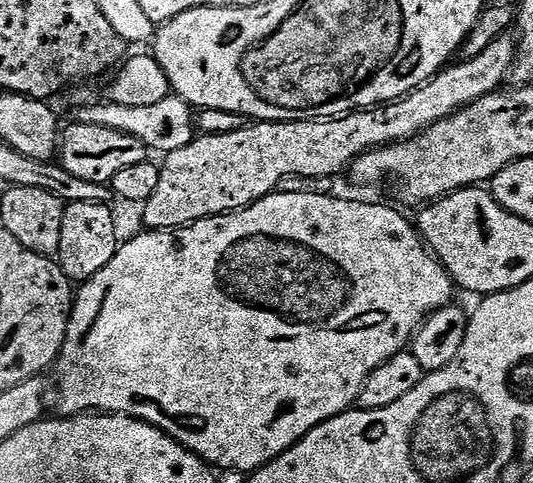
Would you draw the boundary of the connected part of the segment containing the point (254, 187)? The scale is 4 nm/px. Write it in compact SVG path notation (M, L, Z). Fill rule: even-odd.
M507 33L496 37L496 41L492 41L483 51L476 53L476 57L443 67L427 83L420 84L415 91L410 91L402 99L395 99L393 103L367 107L364 111L352 111L349 115L340 115L336 119L309 119L295 123L258 121L253 125L246 125L250 127L242 127L239 131L226 131L223 135L199 134L188 145L184 145L184 149L176 149L161 160L160 185L156 185L156 193L152 193L143 209L145 226L151 231L169 231L176 227L187 227L190 223L213 215L226 215L230 211L238 211L249 203L260 201L266 195L277 191L281 179L338 177L345 167L347 170L364 152L373 151L375 147L386 147L389 143L401 143L424 133L436 121L456 113L461 107L480 101L480 97L499 90L505 84L502 82L511 78L515 54L515 36Z

